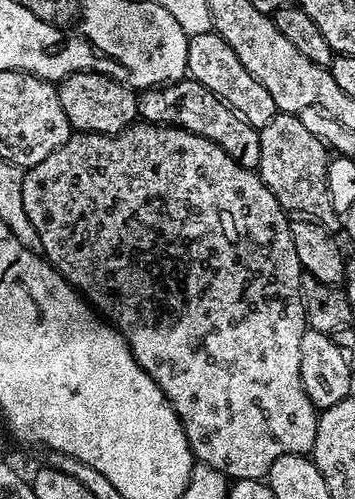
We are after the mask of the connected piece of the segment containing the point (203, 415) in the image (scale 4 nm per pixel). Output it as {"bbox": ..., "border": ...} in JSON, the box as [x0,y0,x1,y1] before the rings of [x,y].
{"bbox":[23,121,319,480],"border":[[[136,121],[127,127],[121,133],[116,135],[98,135],[97,133],[89,133],[81,131],[72,133],[65,141],[65,145],[61,145],[53,153],[49,153],[49,157],[45,157],[45,161],[41,161],[37,165],[26,168],[23,177],[23,200],[25,201],[25,213],[29,217],[29,221],[33,221],[33,229],[37,229],[37,233],[41,237],[41,245],[43,246],[42,254],[48,263],[55,270],[63,274],[63,278],[79,292],[80,295],[86,297],[114,326],[120,335],[127,341],[133,357],[141,365],[141,369],[145,369],[153,377],[153,381],[165,393],[165,397],[171,402],[172,409],[177,413],[177,417],[183,423],[183,428],[187,434],[187,440],[191,446],[191,453],[202,466],[212,467],[215,471],[226,475],[228,480],[237,479],[258,479],[262,480],[273,465],[273,461],[277,461],[277,457],[282,455],[307,455],[314,452],[315,438],[317,437],[317,425],[319,424],[319,415],[317,409],[309,401],[309,397],[303,388],[301,381],[301,337],[304,331],[308,330],[307,325],[307,309],[305,306],[305,272],[301,261],[297,261],[297,249],[293,249],[293,237],[291,236],[291,223],[287,215],[283,212],[283,207],[279,204],[280,196],[271,188],[263,184],[263,180],[252,168],[237,165],[237,161],[233,161],[233,157],[229,157],[229,153],[225,153],[225,149],[221,149],[213,141],[209,141],[205,137],[201,137],[197,133],[189,133],[180,127],[165,127],[158,123],[144,123]]]}

